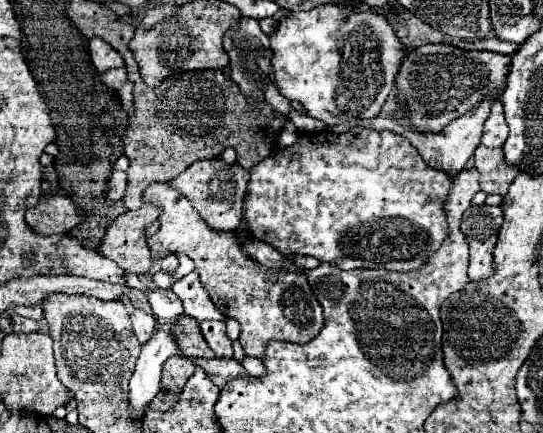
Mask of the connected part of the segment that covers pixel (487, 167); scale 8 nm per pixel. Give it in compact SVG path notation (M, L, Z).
M481 144L474 153L474 161L476 161L476 169L480 171L482 191L486 191L490 195L498 193L504 197L510 183L516 179L519 169L504 165L502 148L490 149Z

